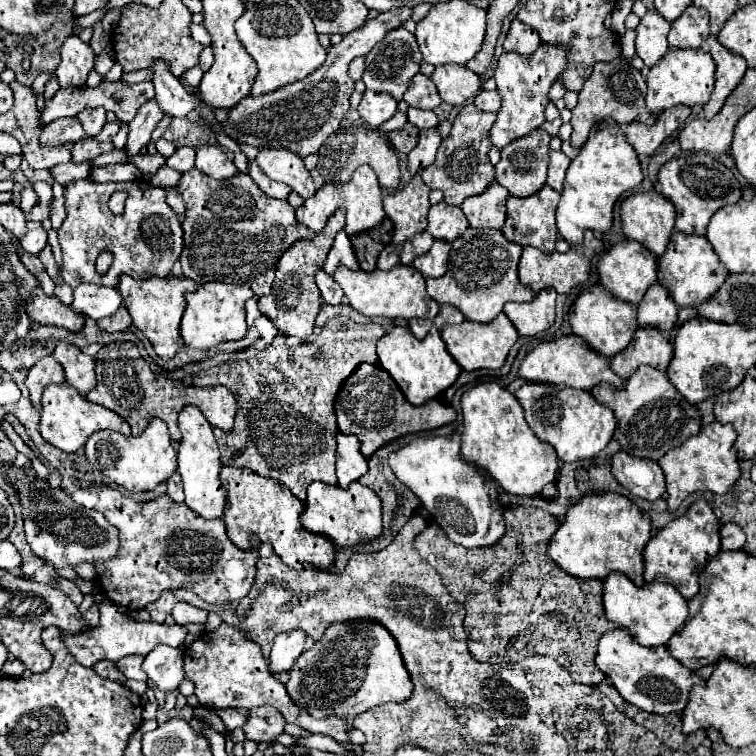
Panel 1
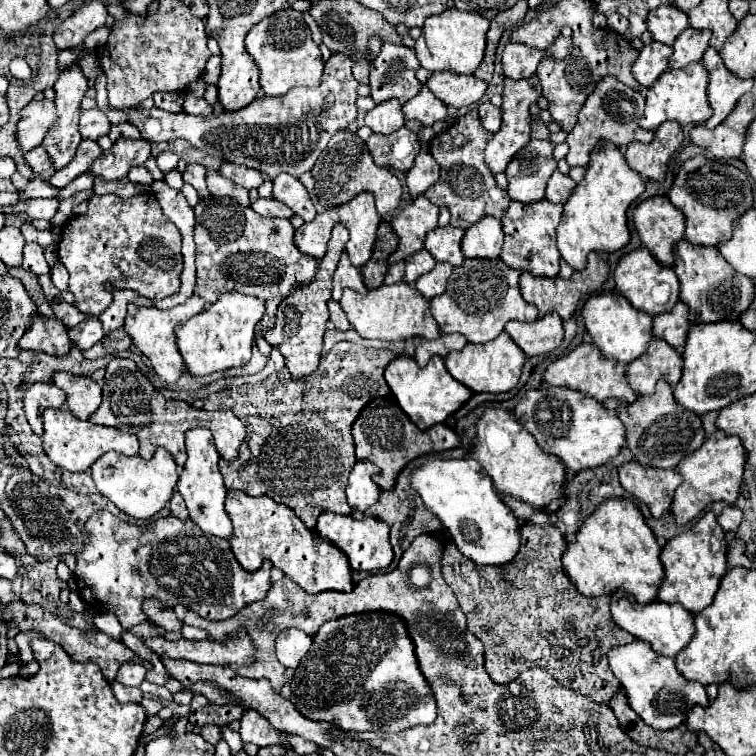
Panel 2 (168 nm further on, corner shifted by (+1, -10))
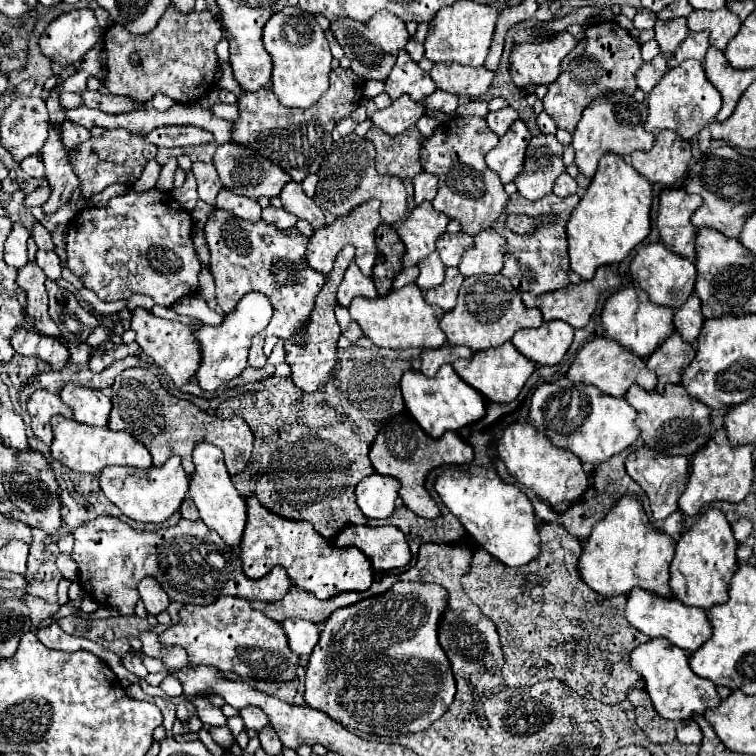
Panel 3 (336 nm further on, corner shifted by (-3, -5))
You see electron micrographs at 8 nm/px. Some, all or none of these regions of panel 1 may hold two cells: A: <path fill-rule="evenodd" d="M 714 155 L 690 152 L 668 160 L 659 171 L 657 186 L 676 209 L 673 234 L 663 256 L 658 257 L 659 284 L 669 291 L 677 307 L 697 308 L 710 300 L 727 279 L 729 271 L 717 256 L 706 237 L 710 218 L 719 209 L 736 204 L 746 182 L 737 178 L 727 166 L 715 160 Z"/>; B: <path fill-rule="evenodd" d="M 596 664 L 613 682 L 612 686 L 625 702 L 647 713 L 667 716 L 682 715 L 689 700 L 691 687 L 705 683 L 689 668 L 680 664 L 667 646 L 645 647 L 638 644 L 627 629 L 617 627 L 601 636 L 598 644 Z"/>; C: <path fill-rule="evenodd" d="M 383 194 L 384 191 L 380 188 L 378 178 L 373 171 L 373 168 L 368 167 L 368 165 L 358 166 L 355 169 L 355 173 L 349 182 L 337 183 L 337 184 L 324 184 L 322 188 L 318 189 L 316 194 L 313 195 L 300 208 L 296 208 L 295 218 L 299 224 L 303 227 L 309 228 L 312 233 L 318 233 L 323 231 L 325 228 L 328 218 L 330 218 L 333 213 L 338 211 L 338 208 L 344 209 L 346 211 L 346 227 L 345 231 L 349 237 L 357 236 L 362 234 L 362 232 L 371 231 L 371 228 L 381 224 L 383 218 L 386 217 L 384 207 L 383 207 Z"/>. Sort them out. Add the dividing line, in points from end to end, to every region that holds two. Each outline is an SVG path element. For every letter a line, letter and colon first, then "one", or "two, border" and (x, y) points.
A: two, border (674, 229), (676, 228), (684, 234), (697, 234), (705, 237)
B: one
C: one

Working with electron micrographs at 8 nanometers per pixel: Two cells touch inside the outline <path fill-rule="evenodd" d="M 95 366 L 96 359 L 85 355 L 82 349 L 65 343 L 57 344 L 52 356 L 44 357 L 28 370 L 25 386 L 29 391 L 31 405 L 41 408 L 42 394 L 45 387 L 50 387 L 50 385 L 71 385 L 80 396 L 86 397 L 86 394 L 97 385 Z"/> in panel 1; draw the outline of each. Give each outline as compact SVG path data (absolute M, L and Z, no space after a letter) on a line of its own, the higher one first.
M59 343L52 357L63 367L65 384L71 385L80 396L86 397L96 387L96 359L85 355L82 349Z
M52 356L44 357L30 367L26 377L25 386L29 391L29 400L36 408L41 408L45 387L65 384L63 367Z

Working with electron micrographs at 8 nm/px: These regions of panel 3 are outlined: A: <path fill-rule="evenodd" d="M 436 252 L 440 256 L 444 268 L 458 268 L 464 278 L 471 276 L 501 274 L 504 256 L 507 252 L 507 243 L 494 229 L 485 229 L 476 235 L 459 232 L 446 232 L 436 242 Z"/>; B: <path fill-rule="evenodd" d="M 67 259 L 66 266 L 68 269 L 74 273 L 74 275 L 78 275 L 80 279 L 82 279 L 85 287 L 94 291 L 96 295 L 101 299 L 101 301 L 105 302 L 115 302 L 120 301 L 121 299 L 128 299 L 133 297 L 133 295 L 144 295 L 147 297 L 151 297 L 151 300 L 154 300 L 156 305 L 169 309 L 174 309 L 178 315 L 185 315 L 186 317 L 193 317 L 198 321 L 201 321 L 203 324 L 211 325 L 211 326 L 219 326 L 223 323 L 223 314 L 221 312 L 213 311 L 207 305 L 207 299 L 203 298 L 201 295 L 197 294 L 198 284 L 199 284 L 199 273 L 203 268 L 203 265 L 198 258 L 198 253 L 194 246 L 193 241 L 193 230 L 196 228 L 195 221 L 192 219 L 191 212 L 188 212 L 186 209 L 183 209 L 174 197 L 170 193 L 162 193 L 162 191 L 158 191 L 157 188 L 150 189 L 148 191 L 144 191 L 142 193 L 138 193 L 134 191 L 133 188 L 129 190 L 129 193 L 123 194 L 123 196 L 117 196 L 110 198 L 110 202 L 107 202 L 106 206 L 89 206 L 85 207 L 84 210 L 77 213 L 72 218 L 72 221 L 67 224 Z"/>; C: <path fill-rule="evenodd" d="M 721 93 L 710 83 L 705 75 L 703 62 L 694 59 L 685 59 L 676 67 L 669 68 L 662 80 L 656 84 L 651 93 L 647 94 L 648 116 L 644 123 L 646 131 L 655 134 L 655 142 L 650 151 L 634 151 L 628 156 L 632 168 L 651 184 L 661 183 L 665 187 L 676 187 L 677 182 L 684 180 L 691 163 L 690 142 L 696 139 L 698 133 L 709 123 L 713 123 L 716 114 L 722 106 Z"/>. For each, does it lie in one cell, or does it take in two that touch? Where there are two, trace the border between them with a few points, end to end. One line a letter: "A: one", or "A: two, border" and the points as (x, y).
A: two, border (473, 236), (472, 245), (462, 255), (456, 265), (457, 267)
B: two, border (195, 293), (185, 294), (169, 308)
C: two, border (655, 134), (662, 129), (673, 130), (689, 143)

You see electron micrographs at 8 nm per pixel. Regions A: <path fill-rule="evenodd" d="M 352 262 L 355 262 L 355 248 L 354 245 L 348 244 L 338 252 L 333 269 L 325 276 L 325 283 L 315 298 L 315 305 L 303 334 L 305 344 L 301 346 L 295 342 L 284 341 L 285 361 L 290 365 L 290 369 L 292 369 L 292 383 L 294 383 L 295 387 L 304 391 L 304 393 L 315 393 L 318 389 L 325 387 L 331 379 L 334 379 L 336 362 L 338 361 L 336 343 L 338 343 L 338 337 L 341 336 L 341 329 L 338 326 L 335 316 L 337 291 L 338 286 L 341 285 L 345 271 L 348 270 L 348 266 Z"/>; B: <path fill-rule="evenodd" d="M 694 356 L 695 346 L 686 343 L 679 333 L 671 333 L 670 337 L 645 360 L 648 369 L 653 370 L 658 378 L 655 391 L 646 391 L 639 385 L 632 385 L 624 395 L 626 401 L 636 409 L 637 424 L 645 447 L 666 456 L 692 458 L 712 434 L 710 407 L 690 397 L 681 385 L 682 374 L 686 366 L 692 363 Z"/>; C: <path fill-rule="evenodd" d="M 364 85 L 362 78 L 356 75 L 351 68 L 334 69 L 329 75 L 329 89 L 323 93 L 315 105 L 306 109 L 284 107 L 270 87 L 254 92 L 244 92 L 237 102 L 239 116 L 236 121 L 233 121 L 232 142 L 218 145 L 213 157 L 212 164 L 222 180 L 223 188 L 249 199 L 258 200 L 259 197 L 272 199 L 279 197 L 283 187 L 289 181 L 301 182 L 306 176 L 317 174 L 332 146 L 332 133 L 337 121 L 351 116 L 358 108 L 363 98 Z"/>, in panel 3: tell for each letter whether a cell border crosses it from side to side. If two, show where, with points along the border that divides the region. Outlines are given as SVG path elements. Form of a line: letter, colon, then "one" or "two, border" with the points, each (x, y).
A: one
B: two, border (680, 384), (669, 383), (661, 393), (654, 392)
C: two, border (232, 142), (249, 147), (271, 160), (280, 166), (291, 179)

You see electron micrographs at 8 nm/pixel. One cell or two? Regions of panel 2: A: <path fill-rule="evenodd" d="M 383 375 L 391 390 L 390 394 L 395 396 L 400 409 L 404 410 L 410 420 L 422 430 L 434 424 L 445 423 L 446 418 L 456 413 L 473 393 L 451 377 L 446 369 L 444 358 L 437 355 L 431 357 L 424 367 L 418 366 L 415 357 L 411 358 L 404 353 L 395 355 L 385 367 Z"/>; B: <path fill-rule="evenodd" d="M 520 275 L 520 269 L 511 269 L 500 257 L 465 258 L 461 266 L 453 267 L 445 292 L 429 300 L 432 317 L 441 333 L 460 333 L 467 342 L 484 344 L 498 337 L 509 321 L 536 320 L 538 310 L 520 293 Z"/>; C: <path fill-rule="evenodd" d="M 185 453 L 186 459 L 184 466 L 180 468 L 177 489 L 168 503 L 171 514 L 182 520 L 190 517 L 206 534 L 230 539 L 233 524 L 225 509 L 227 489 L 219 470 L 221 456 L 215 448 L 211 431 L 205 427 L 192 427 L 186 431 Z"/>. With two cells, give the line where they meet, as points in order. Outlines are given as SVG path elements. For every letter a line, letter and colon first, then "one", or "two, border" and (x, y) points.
A: one
B: one
C: two, border (175, 490), (180, 494), (189, 516)

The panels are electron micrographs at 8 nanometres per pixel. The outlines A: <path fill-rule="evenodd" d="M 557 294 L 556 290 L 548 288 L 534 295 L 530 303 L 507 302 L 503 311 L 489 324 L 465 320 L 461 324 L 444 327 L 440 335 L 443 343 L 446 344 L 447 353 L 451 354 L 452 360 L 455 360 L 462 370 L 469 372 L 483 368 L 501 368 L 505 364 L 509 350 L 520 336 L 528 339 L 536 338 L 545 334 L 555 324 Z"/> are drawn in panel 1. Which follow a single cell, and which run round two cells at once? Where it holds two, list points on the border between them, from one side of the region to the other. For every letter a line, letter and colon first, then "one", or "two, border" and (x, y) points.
A: two, border (503, 311), (511, 323), (520, 335)

